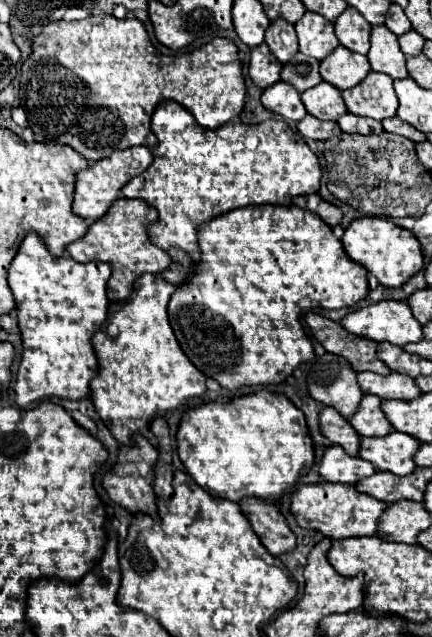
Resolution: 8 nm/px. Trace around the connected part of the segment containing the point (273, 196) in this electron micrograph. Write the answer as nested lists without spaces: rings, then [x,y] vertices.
[[[163,101],[151,117],[151,129],[159,139],[153,163],[121,193],[143,199],[157,209],[159,223],[149,227],[153,245],[163,251],[181,249],[195,263],[201,261],[197,235],[207,221],[247,205],[291,205],[293,197],[319,191],[319,157],[285,121],[269,119],[257,125],[229,121],[211,131],[201,127],[183,105]]]

